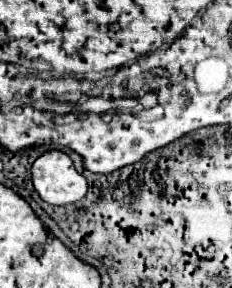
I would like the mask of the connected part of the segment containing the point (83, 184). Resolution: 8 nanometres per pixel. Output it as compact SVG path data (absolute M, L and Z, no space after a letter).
M45 152L33 164L33 186L39 196L53 206L65 206L87 194L87 180L73 168L67 154Z

